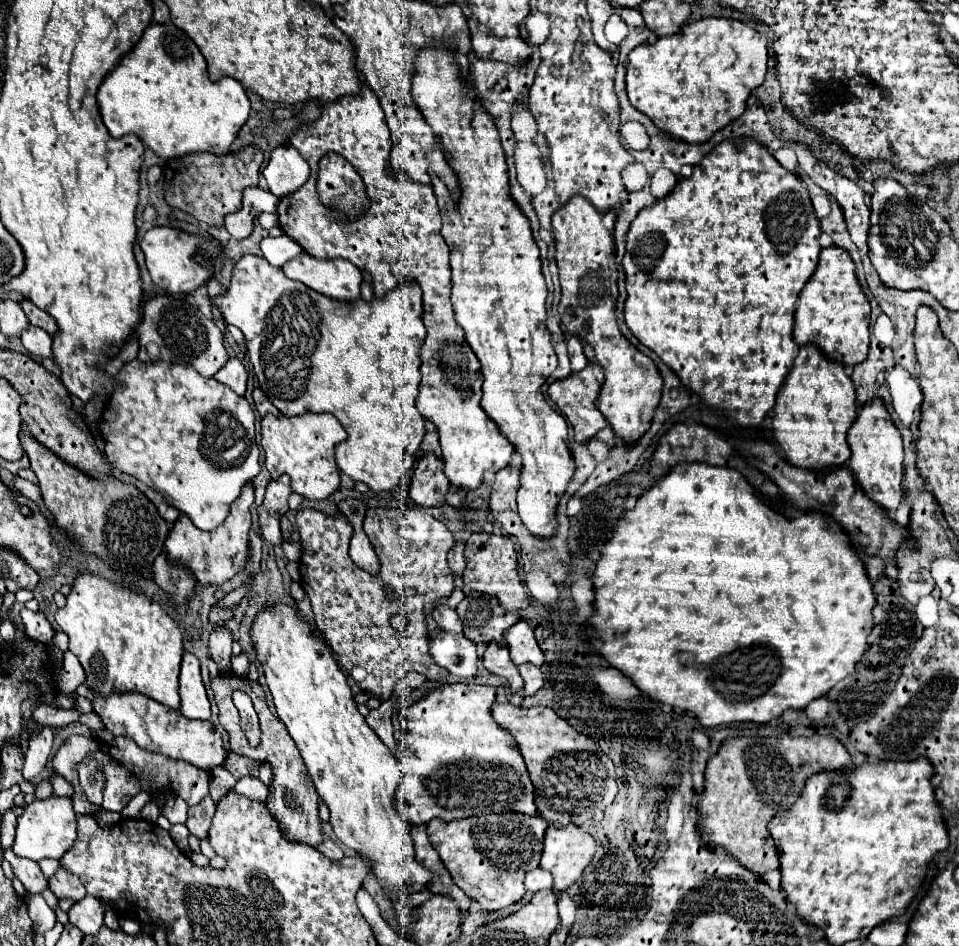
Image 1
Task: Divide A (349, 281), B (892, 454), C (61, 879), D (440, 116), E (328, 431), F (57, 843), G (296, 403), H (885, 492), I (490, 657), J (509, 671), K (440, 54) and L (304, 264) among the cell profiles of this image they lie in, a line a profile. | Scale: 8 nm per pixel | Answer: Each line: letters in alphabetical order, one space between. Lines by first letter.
A L
B H
C
D K
E
F
G
I J

